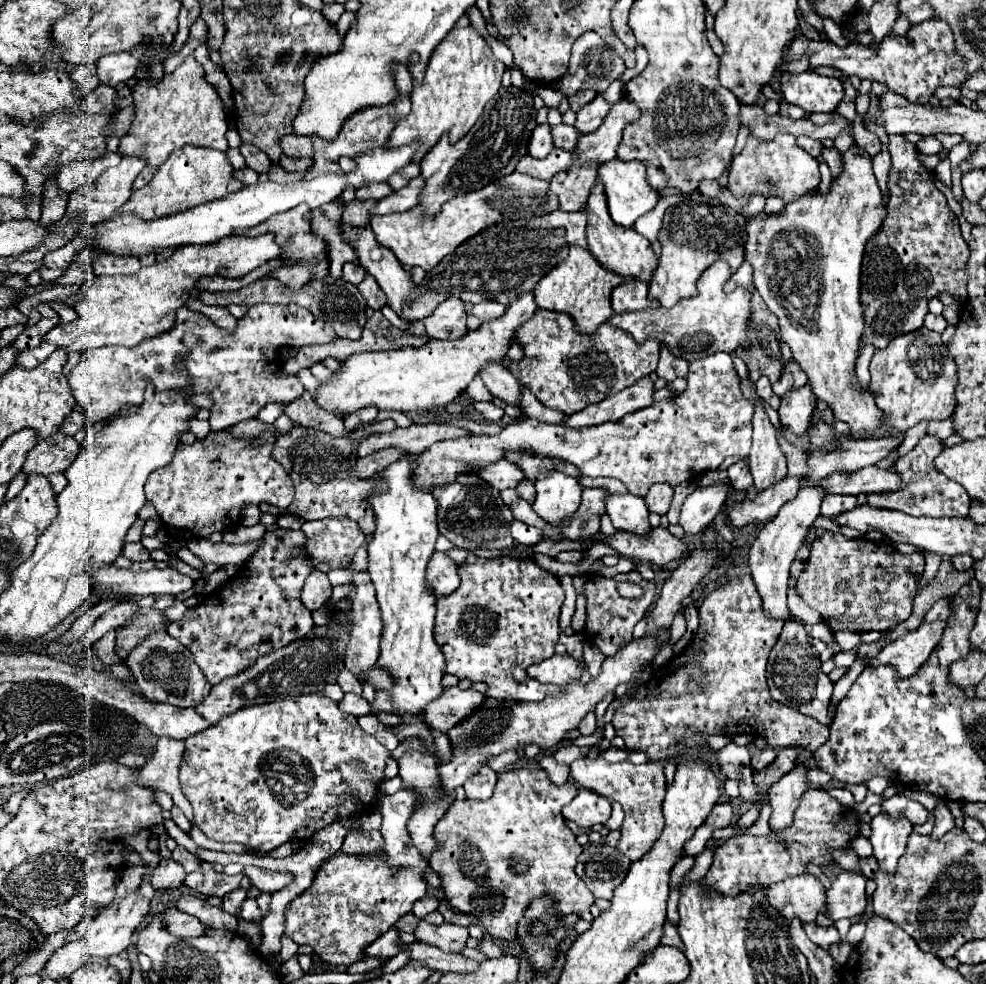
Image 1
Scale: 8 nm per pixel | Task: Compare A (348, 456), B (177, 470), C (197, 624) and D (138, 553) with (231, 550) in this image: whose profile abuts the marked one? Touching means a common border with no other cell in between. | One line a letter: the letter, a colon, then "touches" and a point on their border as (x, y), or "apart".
A: apart
B: touches (197, 538)
C: touches (253, 554)
D: apart

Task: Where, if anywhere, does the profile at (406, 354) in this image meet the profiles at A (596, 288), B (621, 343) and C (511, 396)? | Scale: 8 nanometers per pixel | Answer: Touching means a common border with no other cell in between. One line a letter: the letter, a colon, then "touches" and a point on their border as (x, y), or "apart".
A: touches (535, 300)
B: touches (523, 323)
C: touches (487, 364)

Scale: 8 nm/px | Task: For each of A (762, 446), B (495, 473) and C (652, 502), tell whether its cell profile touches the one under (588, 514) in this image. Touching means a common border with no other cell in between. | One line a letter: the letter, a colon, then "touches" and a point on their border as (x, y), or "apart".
A: apart
B: apart
C: apart

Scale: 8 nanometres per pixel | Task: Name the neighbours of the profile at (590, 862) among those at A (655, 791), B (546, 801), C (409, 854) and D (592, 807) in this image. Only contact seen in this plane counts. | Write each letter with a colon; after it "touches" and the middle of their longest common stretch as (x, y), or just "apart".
A: touches (623, 854)
B: touches (580, 876)
C: apart
D: apart

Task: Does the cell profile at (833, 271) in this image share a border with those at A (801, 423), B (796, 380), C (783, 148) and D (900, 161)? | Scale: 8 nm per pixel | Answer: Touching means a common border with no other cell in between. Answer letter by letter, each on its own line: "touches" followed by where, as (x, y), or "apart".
A: touches (811, 392)
B: touches (802, 371)
C: touches (796, 198)
D: touches (860, 275)

